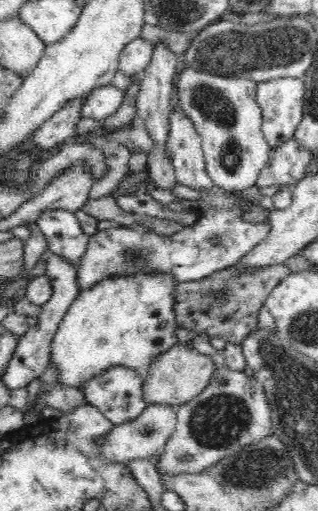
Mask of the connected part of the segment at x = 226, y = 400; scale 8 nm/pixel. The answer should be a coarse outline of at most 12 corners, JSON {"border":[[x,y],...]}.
{"border":[[216,367],[156,469],[202,473],[271,431],[264,386]]}

